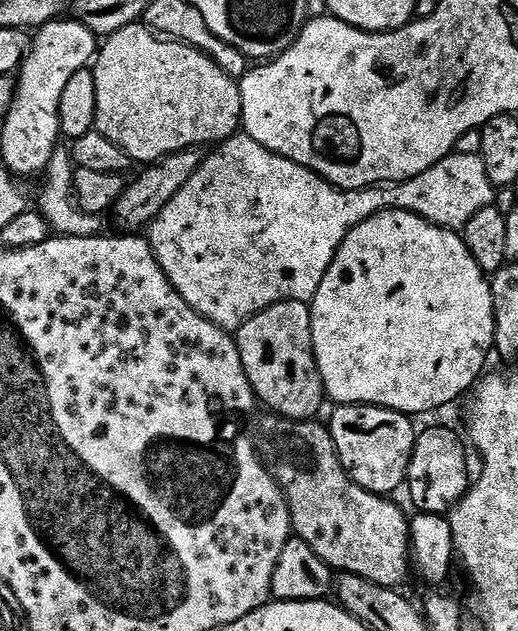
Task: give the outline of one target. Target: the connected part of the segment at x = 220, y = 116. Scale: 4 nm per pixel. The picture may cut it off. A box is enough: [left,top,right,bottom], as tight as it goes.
[93,22,243,165]

